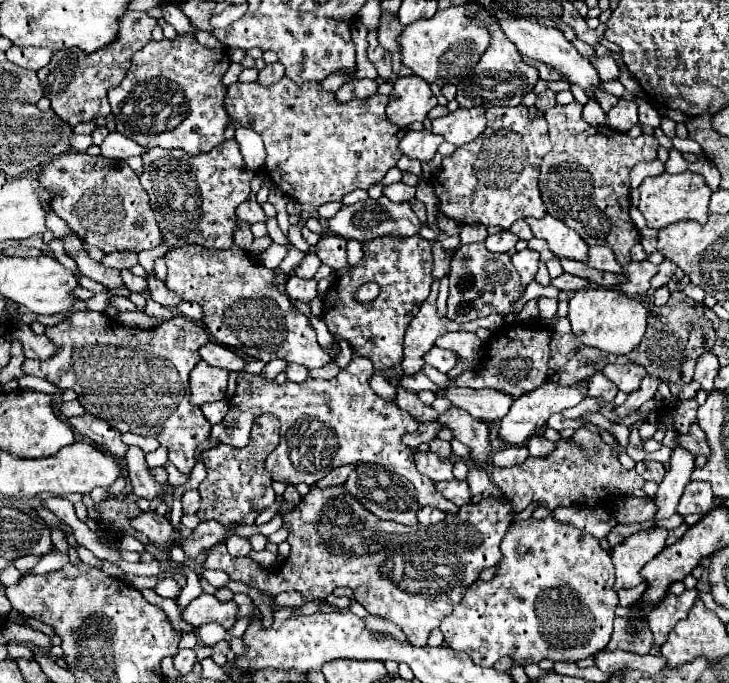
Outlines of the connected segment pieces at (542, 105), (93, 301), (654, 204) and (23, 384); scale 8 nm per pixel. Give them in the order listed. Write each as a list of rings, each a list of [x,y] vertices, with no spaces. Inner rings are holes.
[[[545,89],[541,95],[537,95],[537,101],[535,101],[535,107],[539,109],[539,111],[547,111],[547,109],[551,109],[551,107],[555,107],[557,105],[557,101],[555,101],[555,91],[551,91],[551,89]]]
[[[95,293],[95,295],[87,301],[87,307],[89,307],[89,309],[95,309],[95,311],[105,311],[107,301],[109,301],[109,295],[107,295],[107,293]]]
[[[679,173],[679,175],[657,175],[657,177],[647,177],[639,185],[641,193],[641,203],[639,211],[647,219],[649,229],[661,229],[677,221],[687,221],[693,219],[697,223],[707,223],[709,217],[709,197],[711,189],[705,185],[703,177],[693,175],[693,173]]]
[[[23,375],[17,379],[19,388],[39,391],[42,393],[53,395],[59,391],[58,387],[55,387],[52,383],[45,379],[33,377],[29,375]]]

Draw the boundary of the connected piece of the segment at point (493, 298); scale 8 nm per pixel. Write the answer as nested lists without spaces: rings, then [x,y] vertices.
[[[483,243],[461,245],[453,255],[449,273],[447,317],[457,323],[467,323],[491,313],[509,315],[513,305],[523,297],[523,291],[525,287],[521,285],[519,273],[507,253],[489,253]]]

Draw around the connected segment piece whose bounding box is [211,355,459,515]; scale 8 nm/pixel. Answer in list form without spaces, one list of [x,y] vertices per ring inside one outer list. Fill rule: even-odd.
[[[353,355],[353,361],[329,381],[307,379],[301,383],[287,381],[285,385],[279,385],[267,381],[263,375],[239,373],[235,395],[229,399],[231,409],[221,423],[213,425],[211,439],[233,447],[245,447],[255,419],[263,413],[271,413],[281,421],[281,443],[265,461],[265,469],[271,473],[273,481],[287,485],[315,485],[335,467],[349,463],[377,463],[413,483],[421,505],[457,515],[459,507],[445,499],[435,489],[435,483],[415,469],[413,449],[401,443],[401,437],[407,431],[417,431],[419,423],[395,403],[387,403],[375,395],[369,385],[373,373],[373,363],[359,355]]]

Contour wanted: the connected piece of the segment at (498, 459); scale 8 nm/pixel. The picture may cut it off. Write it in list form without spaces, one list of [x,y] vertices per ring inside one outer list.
[[[525,445],[521,447],[507,447],[503,451],[498,451],[494,454],[492,465],[494,467],[512,467],[517,463],[523,463],[529,457],[529,451]]]

